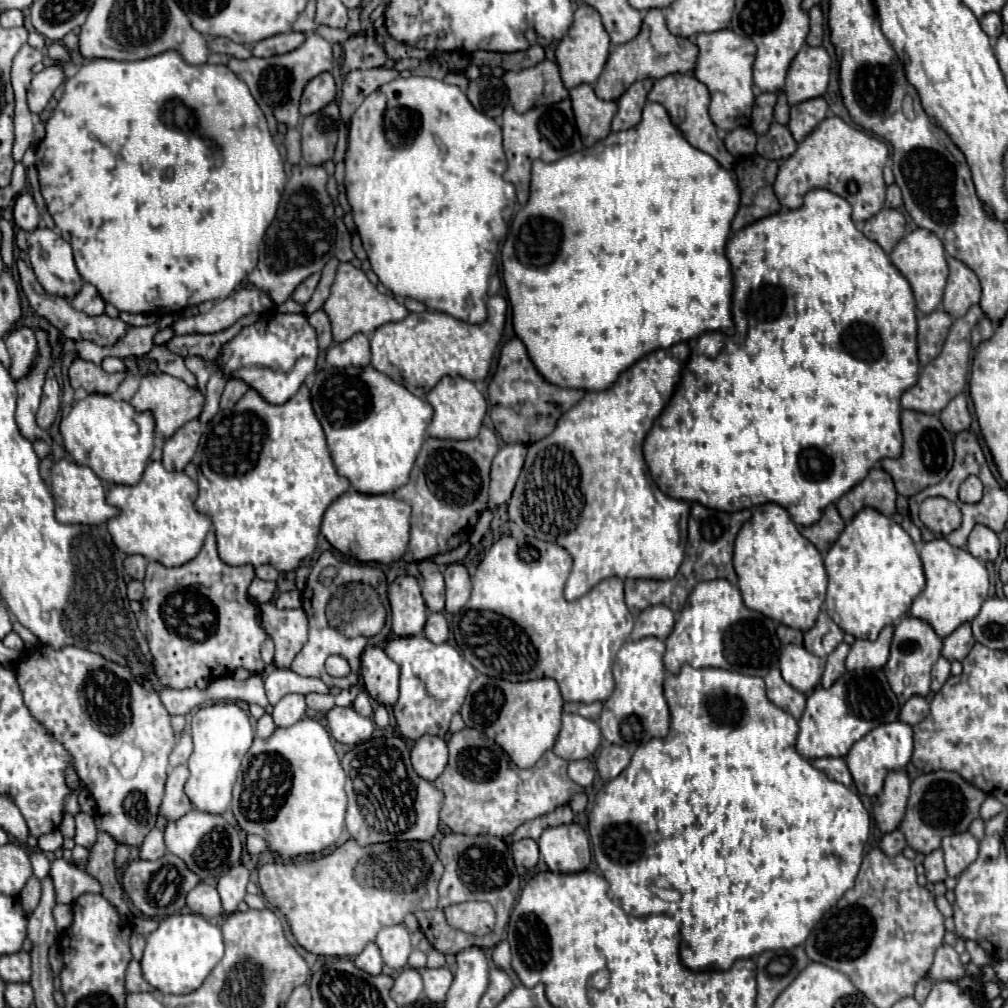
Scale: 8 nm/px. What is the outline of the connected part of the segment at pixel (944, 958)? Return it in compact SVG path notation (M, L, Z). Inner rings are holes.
M942 944L936 954L934 954L934 964L928 972L928 976L936 982L940 980L960 980L964 976L964 966L960 962L960 956L956 954L956 950L948 944Z

